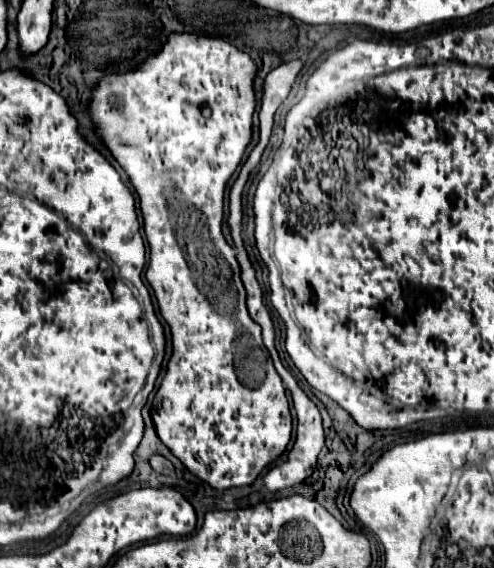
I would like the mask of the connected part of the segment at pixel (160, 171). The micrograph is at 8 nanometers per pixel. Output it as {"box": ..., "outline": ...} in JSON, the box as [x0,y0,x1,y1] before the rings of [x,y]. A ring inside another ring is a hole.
{"box":[91,34,291,488],"outline":[[[171,34],[171,38],[165,42],[161,54],[153,54],[145,60],[145,64],[129,74],[123,76],[105,76],[93,92],[91,100],[91,118],[97,136],[103,144],[111,150],[115,160],[125,168],[129,180],[133,182],[139,198],[141,198],[141,210],[145,220],[145,234],[149,242],[149,268],[145,272],[147,282],[155,290],[155,298],[159,302],[159,312],[165,318],[165,322],[171,328],[173,336],[173,356],[167,366],[167,376],[163,378],[155,400],[153,400],[153,422],[157,436],[161,442],[201,480],[209,482],[213,488],[233,488],[233,486],[247,486],[253,484],[253,480],[261,474],[261,470],[277,460],[283,450],[287,448],[291,440],[291,410],[289,400],[285,394],[285,386],[279,378],[279,374],[273,368],[273,362],[269,358],[267,348],[261,342],[261,328],[257,322],[251,320],[247,306],[245,306],[245,288],[241,284],[241,270],[235,260],[235,250],[221,234],[221,222],[223,222],[223,196],[225,196],[225,184],[239,166],[247,144],[251,142],[251,124],[253,124],[253,110],[255,110],[255,94],[253,94],[253,78],[257,72],[257,64],[249,58],[249,54],[237,50],[235,46],[223,42],[221,38],[209,38],[209,36],[191,36],[191,34]]]}

